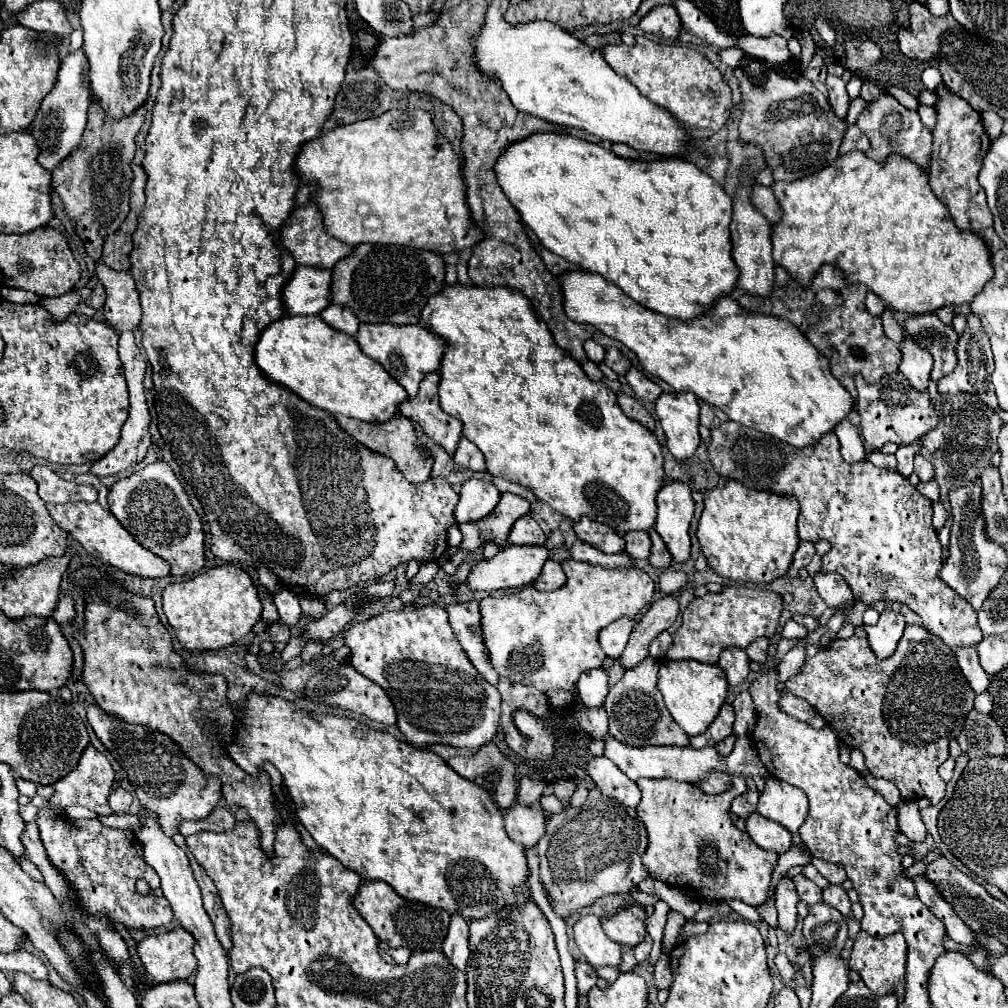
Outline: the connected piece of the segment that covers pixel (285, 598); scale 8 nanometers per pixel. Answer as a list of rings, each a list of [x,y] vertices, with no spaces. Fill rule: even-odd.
[[[283,588],[281,592],[277,592],[273,596],[273,604],[277,608],[277,614],[279,614],[281,622],[285,622],[287,626],[295,626],[299,622],[301,606],[299,606],[299,598],[293,592]]]

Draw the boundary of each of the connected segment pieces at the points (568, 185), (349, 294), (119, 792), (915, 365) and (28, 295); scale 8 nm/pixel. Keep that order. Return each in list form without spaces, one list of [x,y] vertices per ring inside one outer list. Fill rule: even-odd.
[[[537,132],[507,146],[493,170],[523,224],[537,234],[547,250],[587,272],[601,274],[649,310],[689,320],[705,312],[715,298],[731,294],[737,284],[739,270],[731,258],[729,238],[731,198],[693,162],[683,158],[633,162],[569,134]]]
[[[359,244],[353,254],[345,260],[339,260],[333,266],[333,282],[331,282],[331,304],[351,308],[353,314],[363,324],[419,324],[419,312],[427,304],[427,300],[443,288],[445,278],[445,262],[439,254],[429,250],[417,250],[407,246],[375,246],[375,244]]]
[[[117,788],[107,796],[107,802],[109,802],[109,808],[113,810],[113,814],[123,814],[131,806],[132,801],[133,795],[123,788]]]
[[[907,338],[903,340],[901,354],[903,354],[903,360],[901,360],[899,372],[907,378],[911,388],[915,388],[917,392],[925,392],[929,386],[929,374],[933,370],[933,358],[929,356],[929,352],[925,352],[923,348],[919,348]]]
[[[3,288],[1,296],[15,304],[39,304],[43,300],[39,294],[33,294],[27,290],[17,290],[17,288]]]

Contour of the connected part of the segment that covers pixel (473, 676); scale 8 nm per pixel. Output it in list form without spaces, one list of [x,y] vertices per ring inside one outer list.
[[[405,606],[395,612],[377,614],[365,622],[351,626],[345,632],[345,644],[349,646],[349,656],[345,658],[345,662],[349,662],[363,676],[377,682],[389,694],[397,710],[397,726],[409,742],[417,746],[449,744],[457,748],[477,750],[479,746],[493,740],[499,726],[501,696],[497,688],[481,680],[465,652],[461,652],[461,646],[457,644],[457,638],[449,628],[447,612],[443,606]]]

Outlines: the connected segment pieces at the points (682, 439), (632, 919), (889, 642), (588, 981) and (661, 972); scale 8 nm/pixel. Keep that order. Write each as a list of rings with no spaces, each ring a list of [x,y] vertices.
[[[691,392],[661,394],[655,402],[667,448],[677,460],[689,460],[699,446],[699,404]]]
[[[639,904],[625,906],[617,910],[613,916],[601,920],[605,934],[621,946],[637,946],[645,938],[645,908]]]
[[[889,610],[879,616],[879,622],[875,626],[863,626],[863,628],[867,632],[867,640],[869,640],[873,654],[879,660],[885,660],[885,658],[893,656],[901,636],[903,636],[905,622],[899,612]]]
[[[577,962],[575,964],[575,976],[577,976],[579,994],[587,994],[595,986],[595,982],[597,982],[595,970],[589,964],[585,964],[585,962]]]
[[[661,954],[659,962],[655,964],[655,984],[657,988],[669,988],[671,984],[671,968],[669,968],[669,956]]]

